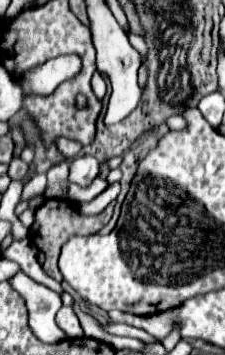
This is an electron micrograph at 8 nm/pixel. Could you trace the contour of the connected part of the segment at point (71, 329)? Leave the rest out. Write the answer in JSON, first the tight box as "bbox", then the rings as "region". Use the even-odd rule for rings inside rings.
{"bbox":[57,306,83,338],"region":[[[61,306],[61,310],[57,312],[57,324],[61,330],[65,330],[67,338],[81,338],[83,336],[83,330],[81,330],[81,324],[79,324],[79,318],[77,314],[73,312],[71,306]]]}

